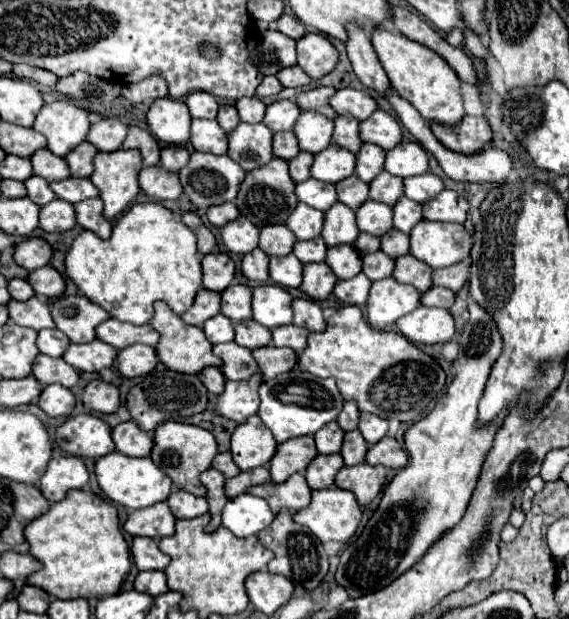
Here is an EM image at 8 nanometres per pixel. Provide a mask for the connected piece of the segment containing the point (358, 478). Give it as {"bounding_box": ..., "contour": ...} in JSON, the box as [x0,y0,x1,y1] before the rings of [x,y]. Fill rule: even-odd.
{"bounding_box":[335,462,387,506],"contour":[[[361,462],[357,466],[343,466],[335,478],[335,486],[351,490],[361,506],[367,506],[385,486],[387,470]]]}

